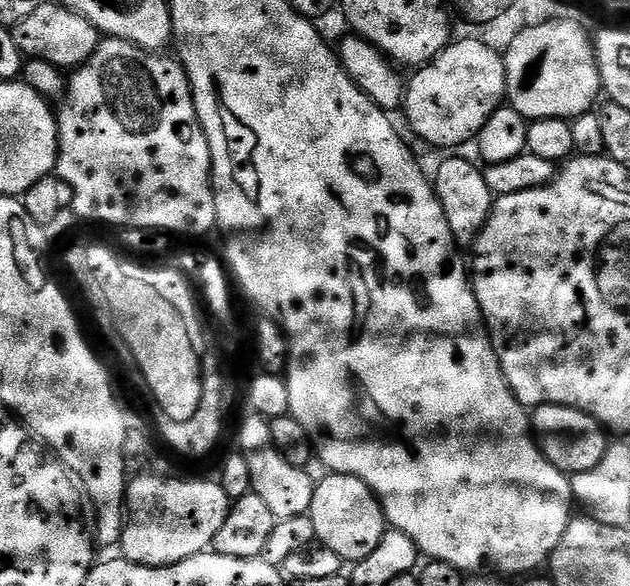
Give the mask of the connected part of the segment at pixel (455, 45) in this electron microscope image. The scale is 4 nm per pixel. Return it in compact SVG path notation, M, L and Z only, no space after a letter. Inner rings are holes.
M462 38L451 41L431 62L413 71L414 79L409 79L404 97L404 111L410 121L413 133L435 148L442 146L462 146L466 141L477 139L484 128L488 116L496 112L507 101L506 60L486 42L478 38Z

